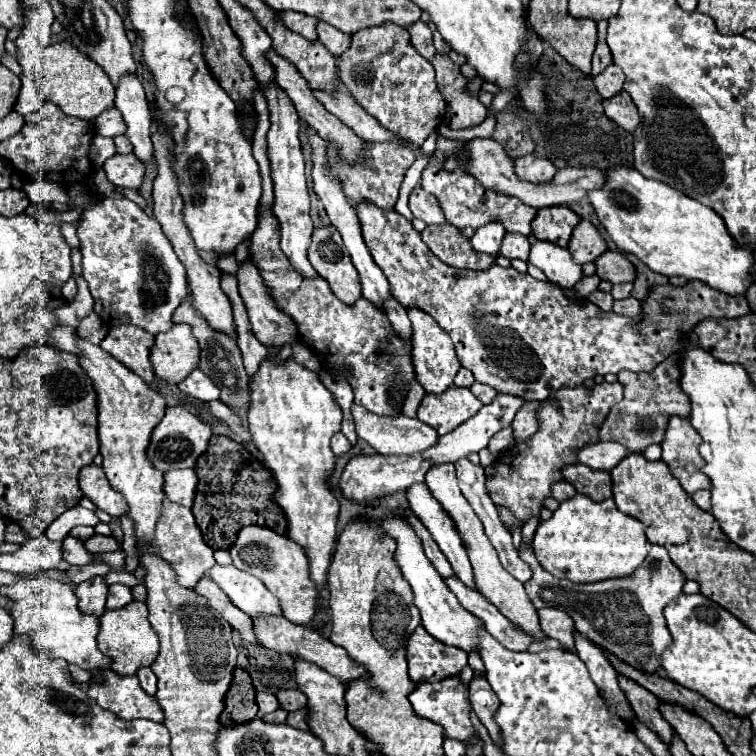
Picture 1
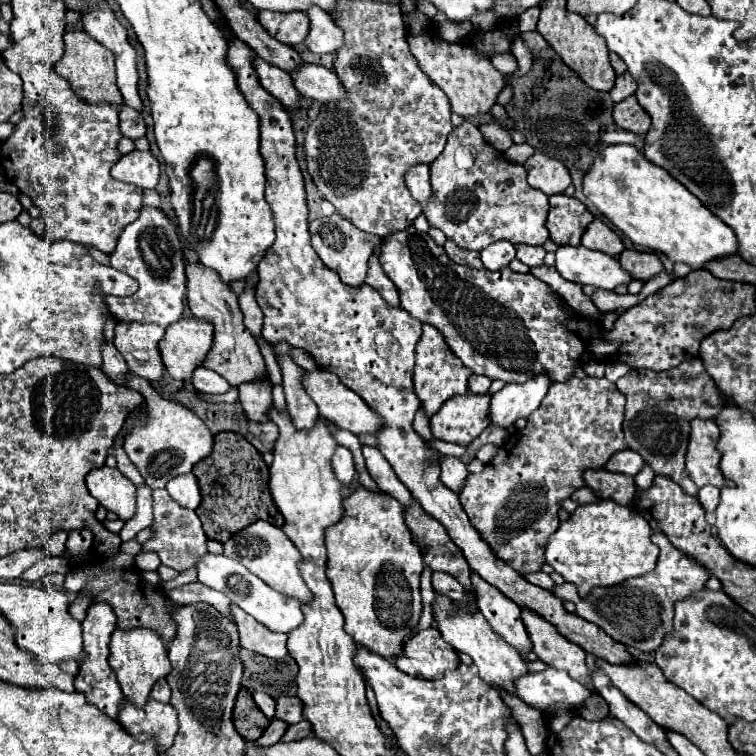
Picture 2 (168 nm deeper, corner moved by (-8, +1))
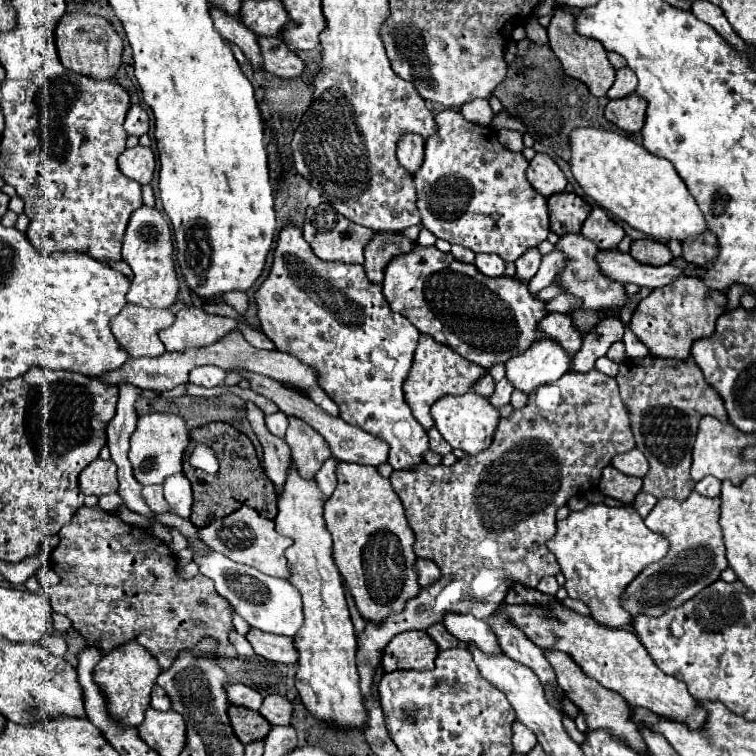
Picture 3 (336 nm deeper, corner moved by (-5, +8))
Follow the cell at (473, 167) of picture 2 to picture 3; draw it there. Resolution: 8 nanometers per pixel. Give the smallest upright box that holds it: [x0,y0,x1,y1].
[413,109,549,261]

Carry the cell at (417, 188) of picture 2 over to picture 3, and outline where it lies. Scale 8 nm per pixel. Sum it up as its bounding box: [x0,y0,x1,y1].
[397,133,423,173]

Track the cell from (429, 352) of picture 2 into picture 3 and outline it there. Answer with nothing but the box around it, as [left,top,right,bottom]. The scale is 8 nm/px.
[403,335,487,431]

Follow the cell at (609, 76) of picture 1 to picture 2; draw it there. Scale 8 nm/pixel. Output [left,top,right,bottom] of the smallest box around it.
[610,72,636,102]

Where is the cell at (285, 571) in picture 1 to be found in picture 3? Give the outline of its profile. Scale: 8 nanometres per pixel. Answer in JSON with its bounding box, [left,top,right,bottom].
[197,507,293,579]

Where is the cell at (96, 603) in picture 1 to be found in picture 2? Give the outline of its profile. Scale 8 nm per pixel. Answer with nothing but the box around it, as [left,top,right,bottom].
[74,602,124,720]

